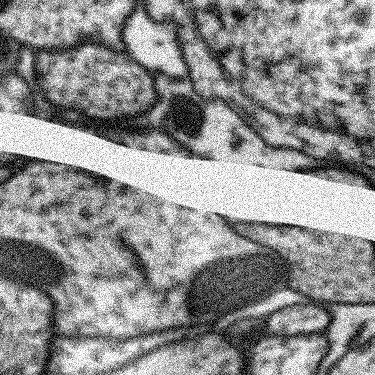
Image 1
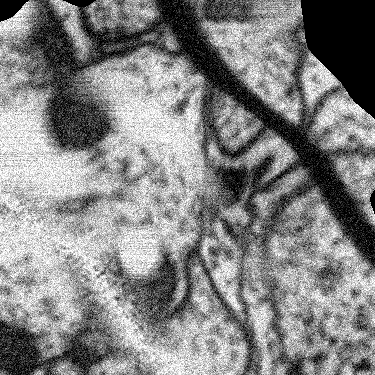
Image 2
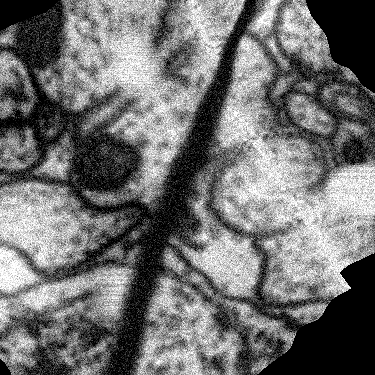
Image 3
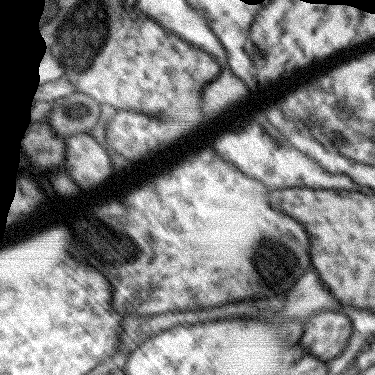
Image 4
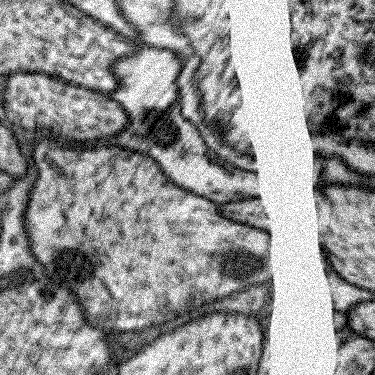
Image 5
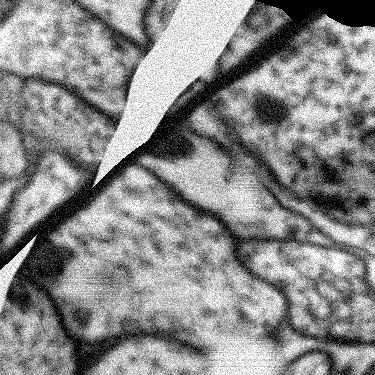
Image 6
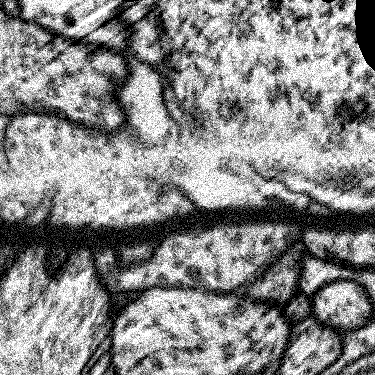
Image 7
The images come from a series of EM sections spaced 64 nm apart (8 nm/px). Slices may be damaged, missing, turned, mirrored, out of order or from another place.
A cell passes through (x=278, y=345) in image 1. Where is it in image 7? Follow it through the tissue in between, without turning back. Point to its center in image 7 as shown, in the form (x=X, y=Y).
(x=311, y=351)

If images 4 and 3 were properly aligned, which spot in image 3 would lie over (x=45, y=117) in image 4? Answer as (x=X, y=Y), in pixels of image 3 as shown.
(x=362, y=122)

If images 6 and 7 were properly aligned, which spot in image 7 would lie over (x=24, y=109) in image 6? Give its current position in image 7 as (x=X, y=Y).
(x=6, y=147)

